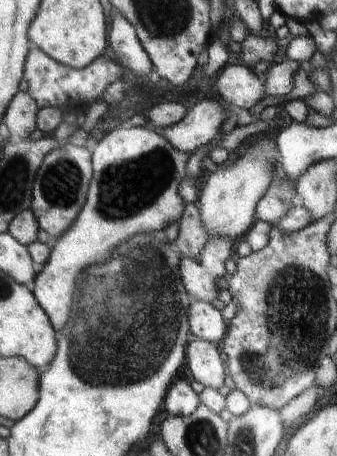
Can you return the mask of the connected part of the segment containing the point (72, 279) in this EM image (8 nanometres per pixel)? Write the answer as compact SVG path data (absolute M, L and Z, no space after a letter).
M126 124L102 136L92 149L92 162L95 163L96 170L91 190L88 190L88 200L71 229L53 241L45 267L38 272L34 282L34 295L50 316L56 336L62 332L68 318L72 318L76 278L90 266L104 264L104 258L110 258L110 252L122 240L130 240L136 234L164 231L172 222L180 222L185 205L184 200L180 198L180 182L184 182L188 158L192 153L176 150L160 132L148 126L134 127Z

